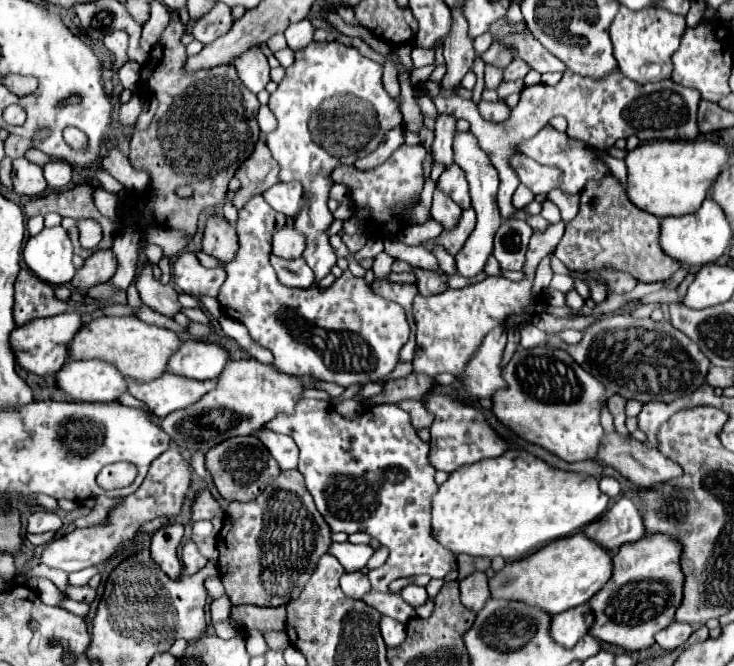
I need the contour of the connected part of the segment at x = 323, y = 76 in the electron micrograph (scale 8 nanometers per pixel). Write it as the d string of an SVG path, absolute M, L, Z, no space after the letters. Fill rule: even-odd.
M312 42L308 48L296 52L296 60L290 68L286 68L284 80L278 84L278 90L270 94L270 110L274 112L278 120L278 128L270 134L266 134L266 146L272 152L272 158L280 166L280 180L290 182L298 180L304 186L306 194L306 206L296 216L294 226L306 236L306 250L304 260L314 272L314 282L318 284L326 274L330 274L332 266L336 264L336 254L328 242L328 228L332 224L332 214L326 206L328 192L334 184L330 172L336 166L352 164L358 156L372 152L382 142L384 134L402 124L402 114L398 104L388 96L388 92L382 86L382 66L374 60L362 56L356 48L344 46L340 42Z

